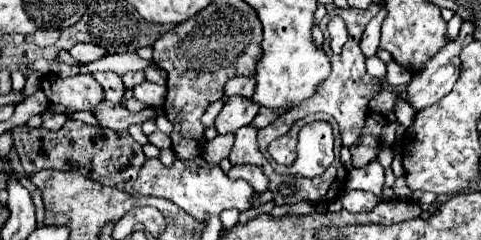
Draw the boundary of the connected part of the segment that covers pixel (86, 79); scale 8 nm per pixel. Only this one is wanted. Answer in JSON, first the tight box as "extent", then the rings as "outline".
{"extent":[41,73,105,117],"outline":[[[49,73],[41,77],[41,91],[45,93],[49,105],[63,105],[67,117],[77,111],[93,111],[105,99],[103,89],[93,75],[75,75],[63,79]]]}

